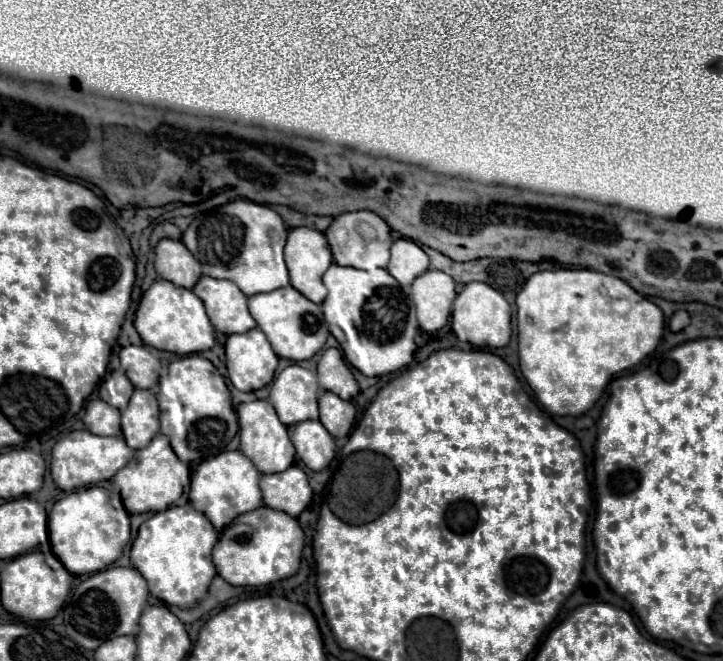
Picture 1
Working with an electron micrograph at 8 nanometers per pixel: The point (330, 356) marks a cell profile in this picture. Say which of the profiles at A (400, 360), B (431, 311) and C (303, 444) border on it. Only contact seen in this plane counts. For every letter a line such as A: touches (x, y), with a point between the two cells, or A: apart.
A: touches (343, 356)
B: apart
C: apart

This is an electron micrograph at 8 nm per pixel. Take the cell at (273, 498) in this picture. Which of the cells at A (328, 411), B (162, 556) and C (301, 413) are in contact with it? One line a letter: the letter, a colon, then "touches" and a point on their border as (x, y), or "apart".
A: apart
B: apart
C: apart

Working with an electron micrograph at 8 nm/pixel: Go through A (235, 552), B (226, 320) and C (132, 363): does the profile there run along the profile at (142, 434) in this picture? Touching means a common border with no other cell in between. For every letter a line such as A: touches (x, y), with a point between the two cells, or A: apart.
A: apart
B: apart
C: touches (144, 389)

